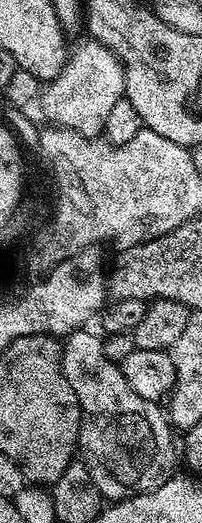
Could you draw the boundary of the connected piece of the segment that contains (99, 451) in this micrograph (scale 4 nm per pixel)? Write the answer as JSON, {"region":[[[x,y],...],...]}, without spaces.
{"region":[[[87,329],[76,330],[71,334],[65,335],[62,342],[62,375],[68,380],[68,384],[72,388],[72,392],[76,392],[76,400],[79,408],[82,409],[82,433],[80,435],[81,445],[84,447],[84,461],[91,474],[91,479],[96,488],[102,494],[103,499],[106,500],[121,500],[124,498],[131,498],[133,494],[147,494],[150,490],[160,488],[160,484],[164,484],[169,478],[175,477],[176,470],[174,470],[174,446],[170,443],[171,431],[165,425],[161,426],[156,419],[150,418],[150,410],[152,410],[151,403],[146,402],[140,396],[136,396],[136,392],[132,392],[132,388],[128,384],[128,380],[124,380],[122,375],[122,367],[119,363],[113,362],[105,355],[105,348],[103,346],[103,339],[88,332]]]}

